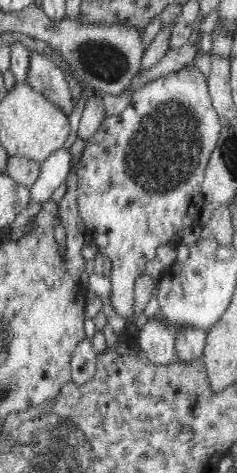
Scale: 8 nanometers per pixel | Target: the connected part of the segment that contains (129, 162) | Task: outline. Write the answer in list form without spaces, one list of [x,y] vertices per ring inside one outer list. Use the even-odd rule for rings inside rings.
[[[191,62],[179,72],[137,89],[131,95],[127,108],[120,115],[106,117],[99,130],[84,144],[77,171],[78,213],[84,222],[88,242],[95,243],[98,252],[107,255],[112,262],[109,299],[117,316],[126,319],[128,329],[134,327],[136,316],[135,280],[144,274],[145,264],[156,257],[156,248],[172,242],[183,228],[204,220],[196,210],[207,205],[202,194],[204,171],[221,128],[206,79]]]

